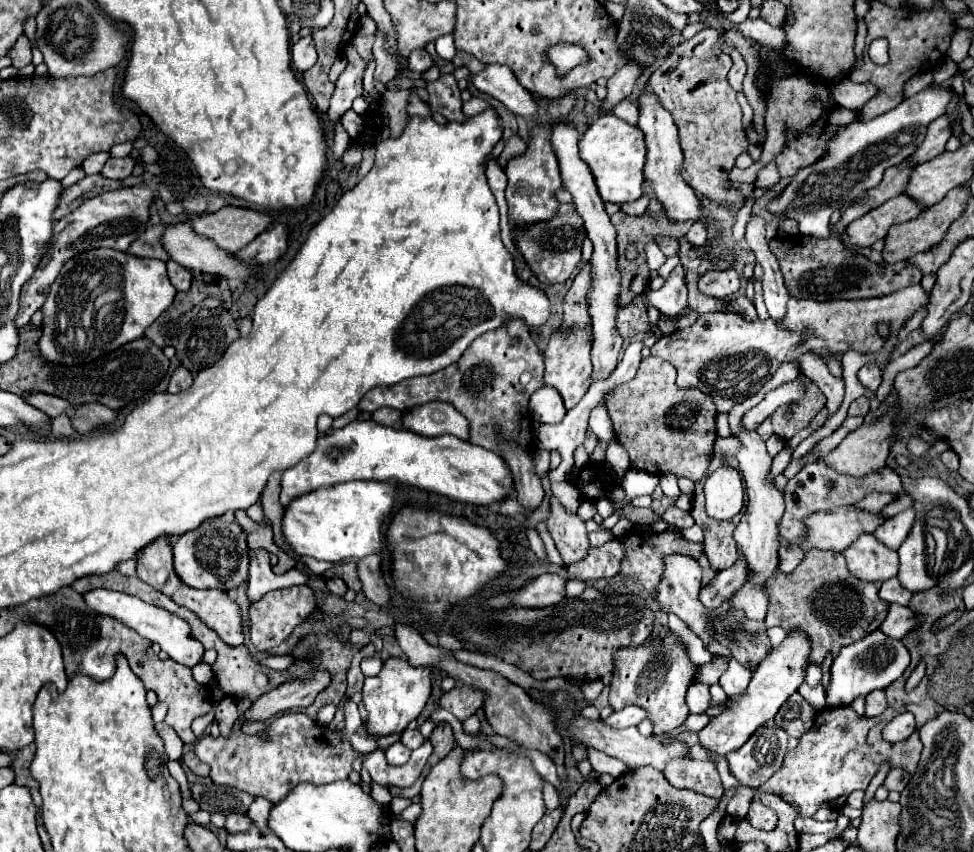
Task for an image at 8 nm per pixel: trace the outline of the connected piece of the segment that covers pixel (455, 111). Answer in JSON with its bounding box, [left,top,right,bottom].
[428,73,466,121]

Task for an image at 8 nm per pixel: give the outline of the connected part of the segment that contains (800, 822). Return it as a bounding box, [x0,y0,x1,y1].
[796,809,836,833]

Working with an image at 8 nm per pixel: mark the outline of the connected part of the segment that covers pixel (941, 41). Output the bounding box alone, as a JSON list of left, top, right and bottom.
[848,1,955,121]

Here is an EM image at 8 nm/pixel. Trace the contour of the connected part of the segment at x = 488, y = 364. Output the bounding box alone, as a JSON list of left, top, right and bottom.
[360,321,544,453]

